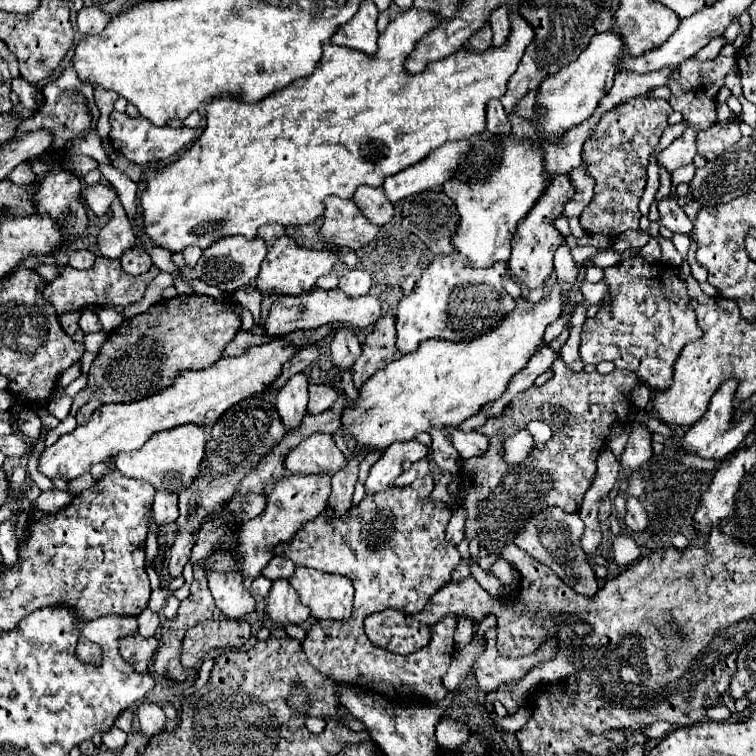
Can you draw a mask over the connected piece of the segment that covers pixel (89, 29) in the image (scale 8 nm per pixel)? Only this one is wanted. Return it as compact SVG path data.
M82 8L76 16L76 26L82 34L98 34L106 28L110 16L100 8Z

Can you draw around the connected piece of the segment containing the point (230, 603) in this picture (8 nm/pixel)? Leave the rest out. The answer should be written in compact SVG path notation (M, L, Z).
M210 572L210 592L216 600L216 606L228 618L242 618L254 612L254 598L242 586L240 574L218 574Z

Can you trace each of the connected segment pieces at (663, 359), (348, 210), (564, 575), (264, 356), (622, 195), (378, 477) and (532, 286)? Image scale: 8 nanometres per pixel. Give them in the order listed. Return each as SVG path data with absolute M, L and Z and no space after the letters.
M640 254L626 258L610 268L604 268L604 282L608 286L608 300L600 306L596 316L586 318L584 322L584 338L580 344L580 356L588 364L598 364L602 360L610 360L616 364L616 368L634 372L640 380L646 384L666 390L672 384L672 366L680 350L698 338L702 338L702 332L698 332L696 314L690 304L686 282L678 276L678 270L664 262L646 262Z
M328 196L324 200L324 208L322 236L326 236L326 244L356 250L376 238L378 226L368 222L354 202Z
M546 508L542 512L534 514L524 524L520 534L514 538L514 544L518 548L522 548L524 552L528 552L540 564L548 566L566 586L570 586L578 594L594 596L598 590L598 580L588 562L586 552L582 552L582 546L580 546L582 532L584 532L584 524L582 524L582 518L578 516L578 512L568 514L560 508Z
M272 340L262 346L250 348L238 358L220 358L214 366L204 370L186 370L180 372L174 384L150 398L142 398L138 402L128 404L102 404L86 424L78 424L78 428L70 434L60 436L50 448L46 448L38 460L38 470L48 478L74 480L98 462L118 456L118 452L140 450L144 442L162 430L170 430L182 424L214 424L222 412L230 406L246 400L254 394L264 392L280 374L282 364L292 358L294 346L284 340Z
M636 96L618 108L604 112L600 122L594 126L592 136L584 142L582 164L590 178L596 180L594 198L580 214L580 224L590 234L604 234L606 238L618 238L626 230L638 230L640 210L638 202L646 188L646 168L650 156L668 128L668 116L672 108L668 100L652 96Z
M416 440L410 442L394 442L390 448L386 448L380 456L380 460L370 468L370 476L364 482L366 496L382 492L392 486L392 482L402 474L402 462L410 460L422 460L426 456L428 448Z
M558 176L548 190L538 198L534 208L522 218L522 224L518 224L512 240L512 256L508 260L508 272L512 278L518 280L518 284L526 284L528 290L536 290L544 284L544 280L552 274L552 256L558 244L562 242L560 232L554 228L554 222L562 214L562 206L570 200L572 184L568 176Z

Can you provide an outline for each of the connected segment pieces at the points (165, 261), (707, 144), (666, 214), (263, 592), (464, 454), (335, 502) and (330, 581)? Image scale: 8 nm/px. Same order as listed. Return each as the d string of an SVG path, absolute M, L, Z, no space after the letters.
M138 240L138 244L140 244L146 252L150 252L150 258L152 258L152 262L154 262L156 268L160 268L160 270L164 270L164 272L176 272L176 270L178 270L178 266L174 266L174 262L170 260L170 252L168 252L168 250L158 248L158 246L150 246L150 244L142 244L140 240Z
M732 118L728 128L720 128L718 124L710 126L708 130L698 132L696 136L696 144L698 144L698 154L704 156L706 160L716 160L716 156L720 156L726 148L734 146L740 140L740 128L738 128L738 120Z
M664 198L660 204L658 204L658 210L660 210L660 222L672 230L672 232L678 232L678 234L690 234L692 232L692 222L690 218L686 216L686 212L680 208L678 204L678 198Z
M256 576L254 578L254 582L252 582L252 592L254 594L260 594L260 596L268 596L268 592L270 592L270 586L272 586L272 582L268 580L268 578L264 578L264 576Z
M452 430L452 446L458 450L458 454L463 460L485 454L489 447L489 438L476 431L462 432L462 430Z
M358 448L360 456L354 460L348 460L348 468L342 472L336 472L332 476L332 494L328 498L328 510L334 512L334 516L344 516L352 508L352 494L354 494L354 482L358 480L358 464L364 458L364 450Z
M298 566L290 584L316 620L346 620L352 614L354 588L346 576Z

